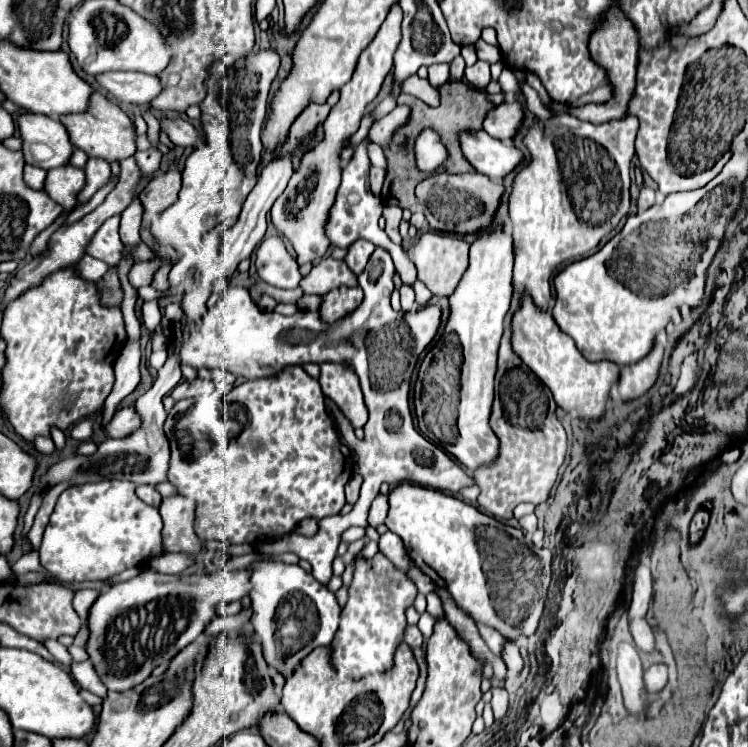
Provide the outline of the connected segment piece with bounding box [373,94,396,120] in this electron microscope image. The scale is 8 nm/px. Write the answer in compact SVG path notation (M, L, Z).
M390 94L386 99L384 99L381 103L379 103L376 108L373 110L374 119L379 120L383 118L388 113L390 113L396 107L396 100Z

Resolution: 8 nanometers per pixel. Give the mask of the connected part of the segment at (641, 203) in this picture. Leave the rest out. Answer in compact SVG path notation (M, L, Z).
M642 186L640 188L640 194L638 194L638 210L648 210L652 204L654 204L654 198L656 194L654 194L654 190L652 188L646 188L646 186Z

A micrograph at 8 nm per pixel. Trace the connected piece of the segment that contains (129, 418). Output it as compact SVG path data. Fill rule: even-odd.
M120 408L116 410L114 418L106 424L104 430L110 438L126 438L128 434L132 434L132 430L136 430L136 426L140 426L140 420L136 418L136 410Z

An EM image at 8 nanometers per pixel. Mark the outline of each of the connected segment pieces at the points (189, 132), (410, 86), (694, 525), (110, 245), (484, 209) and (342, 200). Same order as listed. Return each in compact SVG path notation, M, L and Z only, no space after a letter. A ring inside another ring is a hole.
M178 116L174 118L160 118L160 128L162 132L166 132L166 136L176 144L176 146L196 146L200 142L198 132L194 130L194 126L188 120L182 120Z
M416 74L408 76L408 78L402 82L402 92L404 92L404 94L412 94L412 96L416 96L416 98L424 100L424 102L430 104L430 106L438 106L438 104L440 104L438 88L434 88L428 80L418 78Z
M706 508L699 509L692 518L689 528L689 540L691 544L697 544L709 523L710 515Z
M108 218L98 232L94 234L94 238L90 240L90 244L86 246L86 254L104 260L110 268L118 266L124 258L124 242L118 236L118 226L120 226L120 218Z
M438 172L438 174L424 178L416 186L418 204L430 228L442 230L442 232L456 232L456 234L484 230L492 222L492 216L498 208L502 192L504 192L502 184L492 182L488 176L478 174L478 172L464 172L464 174Z
M366 142L358 144L354 148L354 156L348 162L348 166L342 170L342 182L340 188L336 192L336 200L332 204L332 210L328 212L326 224L324 224L324 232L326 238L330 240L330 244L338 246L338 248L348 248L352 242L356 242L356 238L368 238L370 242L374 242L376 246L384 246L390 250L394 266L398 270L398 274L402 276L402 282L412 284L416 280L416 272L412 262L408 262L406 252L402 250L402 246L396 246L386 232L378 226L378 218L382 216L382 202L370 192L370 184L368 184L368 168L370 168L370 160L366 154Z

